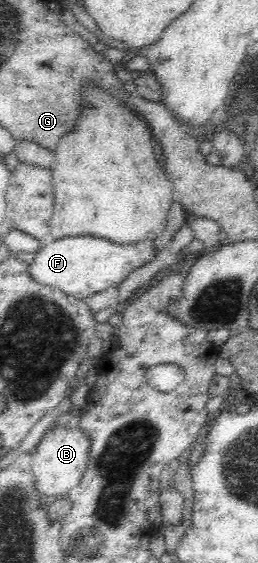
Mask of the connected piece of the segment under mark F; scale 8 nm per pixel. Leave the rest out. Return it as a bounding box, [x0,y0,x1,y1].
[29,235,155,300]

